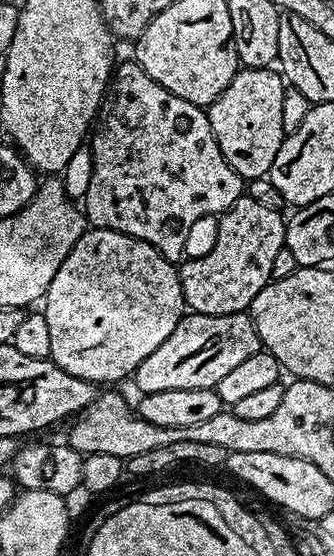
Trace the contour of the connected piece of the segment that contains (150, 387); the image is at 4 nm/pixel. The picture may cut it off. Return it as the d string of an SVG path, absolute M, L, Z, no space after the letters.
M189 312L180 318L178 327L170 331L166 343L158 347L137 367L134 382L141 394L154 391L176 391L178 387L215 389L229 371L242 359L261 352L260 336L247 312L230 315L202 315Z

